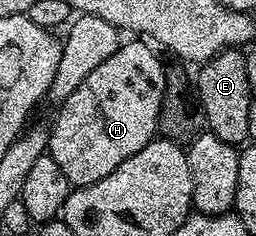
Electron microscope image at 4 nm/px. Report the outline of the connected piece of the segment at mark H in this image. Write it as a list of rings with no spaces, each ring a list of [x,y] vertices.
[[[130,40],[134,41],[122,43],[114,54],[80,83],[72,95],[68,95],[57,110],[59,113],[54,125],[49,126],[48,156],[56,159],[56,164],[60,166],[60,171],[64,171],[71,186],[91,185],[104,179],[104,175],[112,175],[112,171],[116,171],[116,167],[120,167],[124,159],[136,155],[136,151],[155,140],[158,133],[159,111],[168,75],[145,40]]]

